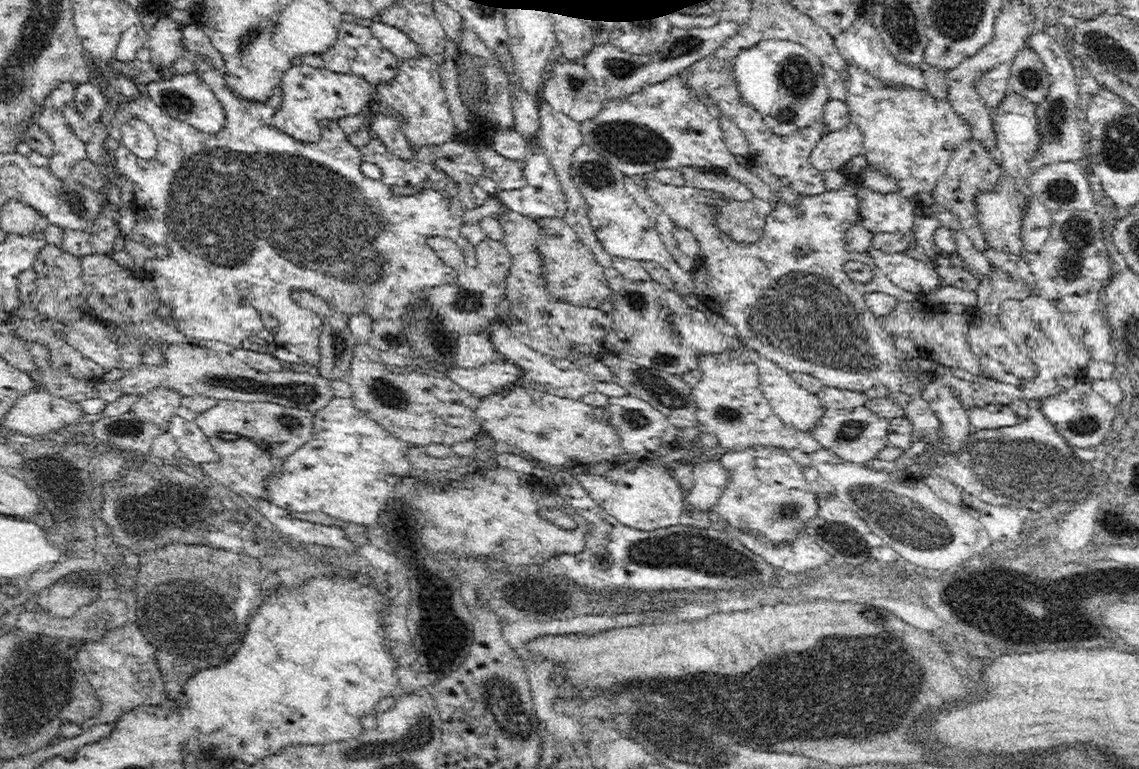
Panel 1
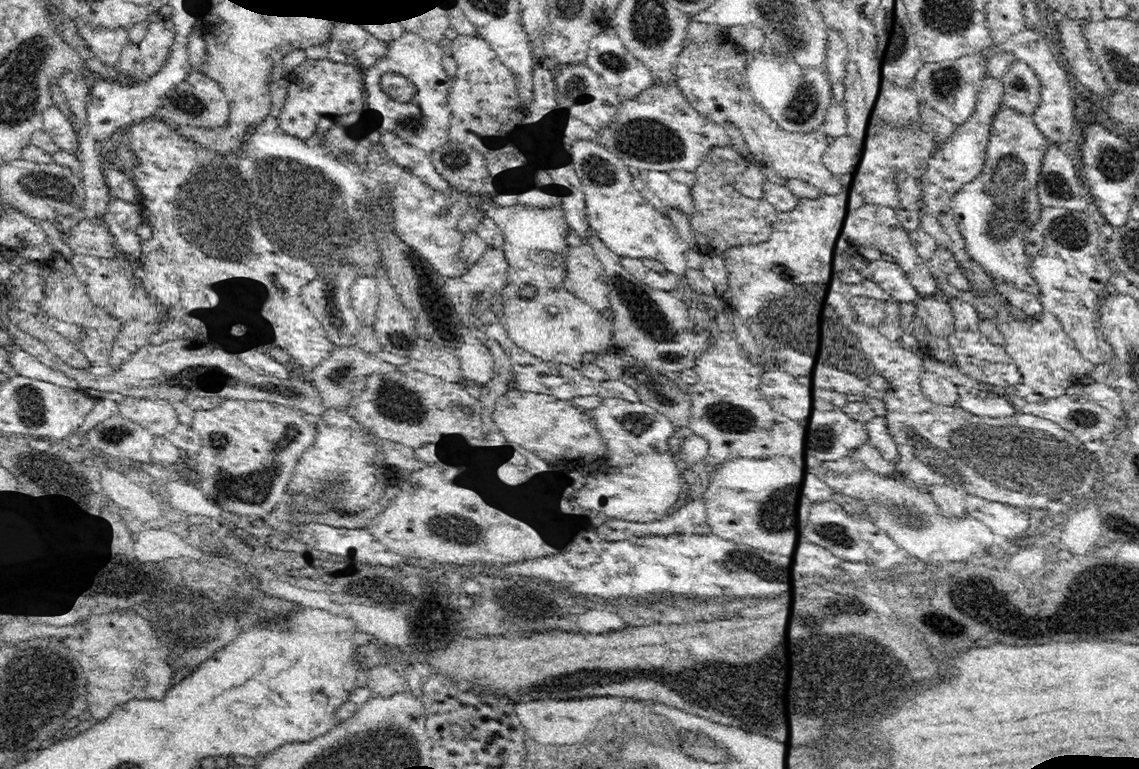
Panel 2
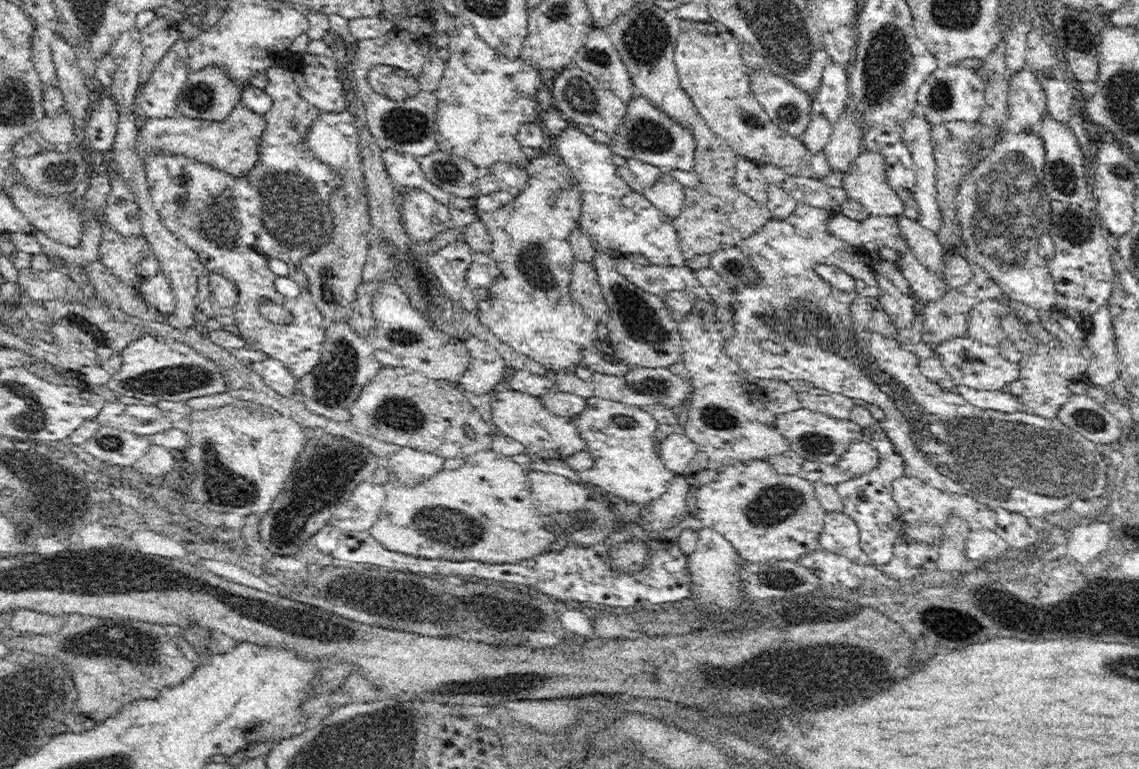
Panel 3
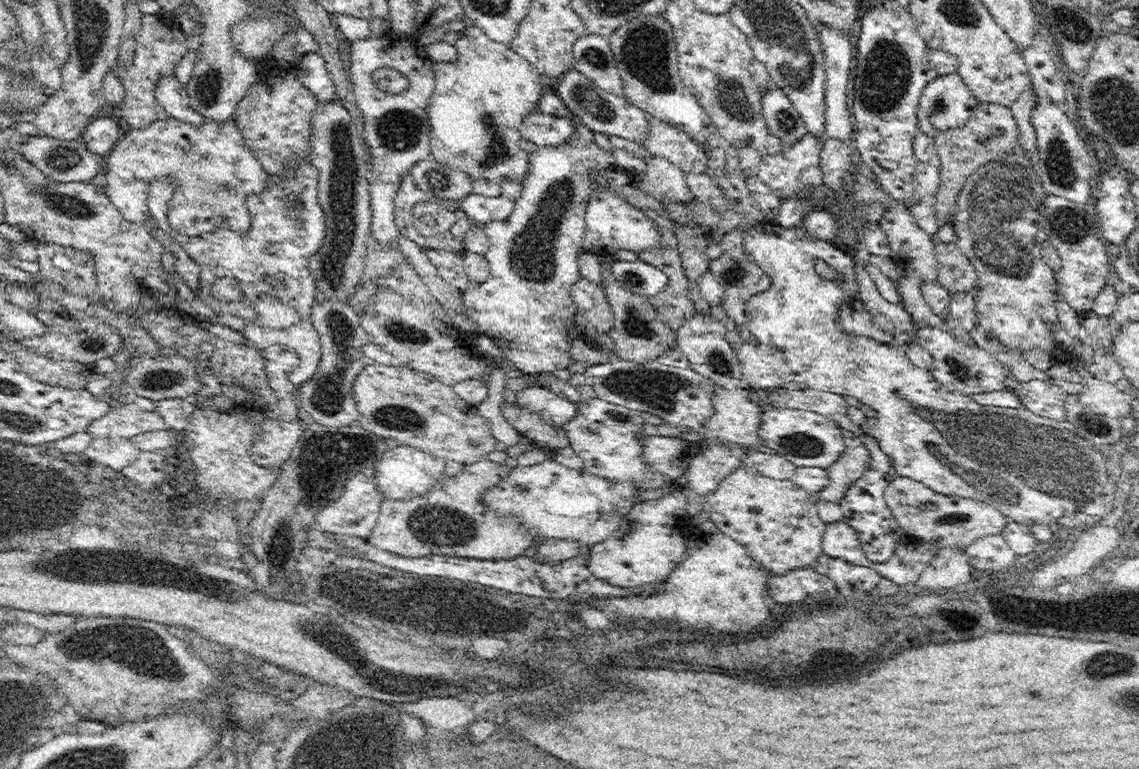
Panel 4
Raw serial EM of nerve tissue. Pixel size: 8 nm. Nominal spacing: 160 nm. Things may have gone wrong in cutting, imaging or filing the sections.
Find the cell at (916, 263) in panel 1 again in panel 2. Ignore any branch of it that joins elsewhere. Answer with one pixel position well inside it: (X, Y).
(891, 277)

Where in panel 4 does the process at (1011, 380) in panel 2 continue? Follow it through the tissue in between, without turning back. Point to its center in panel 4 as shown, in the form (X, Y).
(980, 373)

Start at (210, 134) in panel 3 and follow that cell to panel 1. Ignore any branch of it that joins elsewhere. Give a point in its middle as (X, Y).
(257, 16)

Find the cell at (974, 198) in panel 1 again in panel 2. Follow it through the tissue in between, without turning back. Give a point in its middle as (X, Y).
(962, 157)

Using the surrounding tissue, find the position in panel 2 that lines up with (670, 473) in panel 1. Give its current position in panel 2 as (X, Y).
(672, 474)

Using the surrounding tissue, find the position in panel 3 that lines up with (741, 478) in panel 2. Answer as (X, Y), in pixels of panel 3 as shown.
(732, 477)

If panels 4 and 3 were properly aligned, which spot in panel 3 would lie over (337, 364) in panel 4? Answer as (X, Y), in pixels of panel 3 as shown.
(337, 364)

